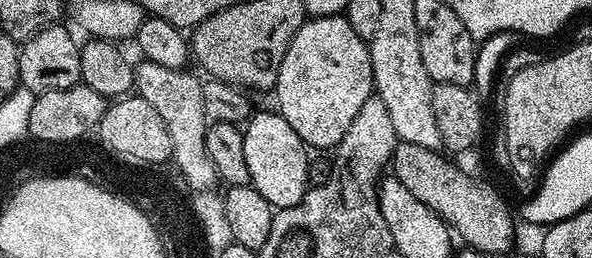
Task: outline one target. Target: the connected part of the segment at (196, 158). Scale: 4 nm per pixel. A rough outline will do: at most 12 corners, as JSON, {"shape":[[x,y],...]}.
{"shape":[[148,60],[137,94],[154,105],[194,185],[219,180],[205,141],[202,81]]}

